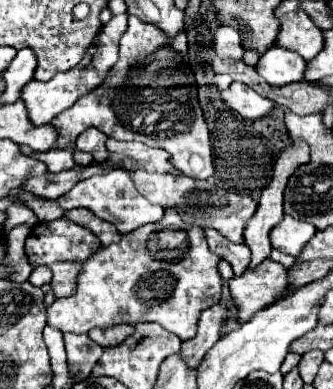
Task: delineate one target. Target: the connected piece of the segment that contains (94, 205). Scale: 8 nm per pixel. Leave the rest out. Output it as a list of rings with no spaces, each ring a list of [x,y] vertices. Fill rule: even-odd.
[[[113,169],[105,175],[95,175],[85,181],[79,181],[69,193],[65,193],[63,197],[59,197],[55,201],[37,199],[37,195],[33,195],[29,191],[21,191],[19,195],[21,195],[19,199],[37,215],[39,221],[55,221],[55,219],[63,217],[65,211],[83,207],[83,209],[89,209],[91,213],[95,213],[99,219],[111,221],[117,227],[117,231],[123,235],[145,223],[155,223],[163,217],[163,207],[153,205],[143,195],[139,195],[139,191],[135,189],[135,185],[131,181],[131,173],[127,169]]]

